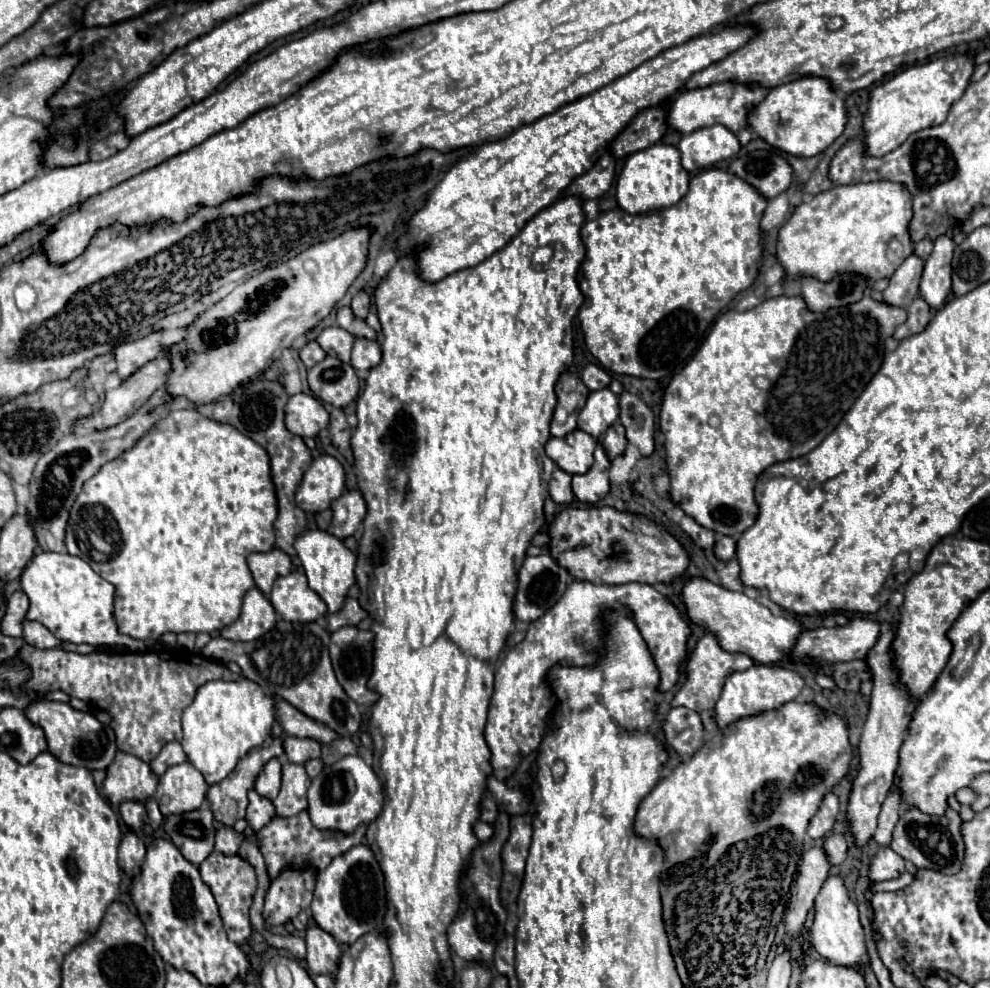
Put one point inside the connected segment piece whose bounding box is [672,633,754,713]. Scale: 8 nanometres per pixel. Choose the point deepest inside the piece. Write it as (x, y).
(709, 664)

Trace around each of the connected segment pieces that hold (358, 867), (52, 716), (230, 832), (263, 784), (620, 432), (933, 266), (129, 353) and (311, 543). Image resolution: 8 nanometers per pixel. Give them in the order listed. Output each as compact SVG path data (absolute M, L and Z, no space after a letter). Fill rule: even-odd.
M356 845L316 875L316 891L312 899L312 917L320 929L328 931L338 943L350 945L358 937L370 933L382 923L386 913L384 875L368 845Z
M38 701L26 709L26 717L44 729L48 751L62 763L94 769L106 769L118 751L116 737L110 725L102 725L94 715L72 709L68 703L54 701Z
M222 827L218 833L216 833L216 845L214 849L222 855L234 855L240 847L240 841L242 841L242 833L236 833L234 829L230 827Z
M270 759L266 763L266 767L262 769L262 773L258 775L254 789L262 797L274 799L278 795L278 791L280 791L280 779L282 779L282 765L280 765L278 759Z
M616 421L616 423L606 431L606 435L602 437L602 447L604 447L604 451L606 451L608 459L610 459L610 461L614 461L616 457L624 455L626 445L628 445L626 429L624 429L624 425L622 425L620 421Z
M942 235L934 241L934 249L924 265L918 293L930 307L940 307L946 301L948 293L952 291L952 279L950 279L952 251L954 251L954 241Z
M160 331L144 337L144 339L138 339L138 341L128 341L128 343L122 343L114 349L114 355L116 355L116 373L118 377L124 381L128 379L134 371L138 371L140 367L144 367L146 363L154 361L162 349L158 345L160 341Z
M306 529L302 535L296 537L294 547L296 547L302 567L306 571L308 585L324 599L324 603L328 605L328 613L338 611L344 605L348 589L356 583L356 579L354 579L354 563L356 563L354 553L344 547L342 539L338 539L332 533L322 531L322 529Z

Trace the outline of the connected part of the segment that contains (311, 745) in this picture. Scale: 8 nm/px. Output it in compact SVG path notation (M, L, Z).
M284 737L284 753L290 763L306 763L308 759L320 757L320 743L314 739L300 739L300 737Z

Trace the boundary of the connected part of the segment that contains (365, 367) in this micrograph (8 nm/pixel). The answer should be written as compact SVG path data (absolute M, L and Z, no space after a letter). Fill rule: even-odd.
M356 339L354 343L354 349L352 349L352 367L356 369L356 373L360 377L366 377L366 373L376 367L382 359L382 353L380 353L380 345L376 341L370 341L370 339Z

